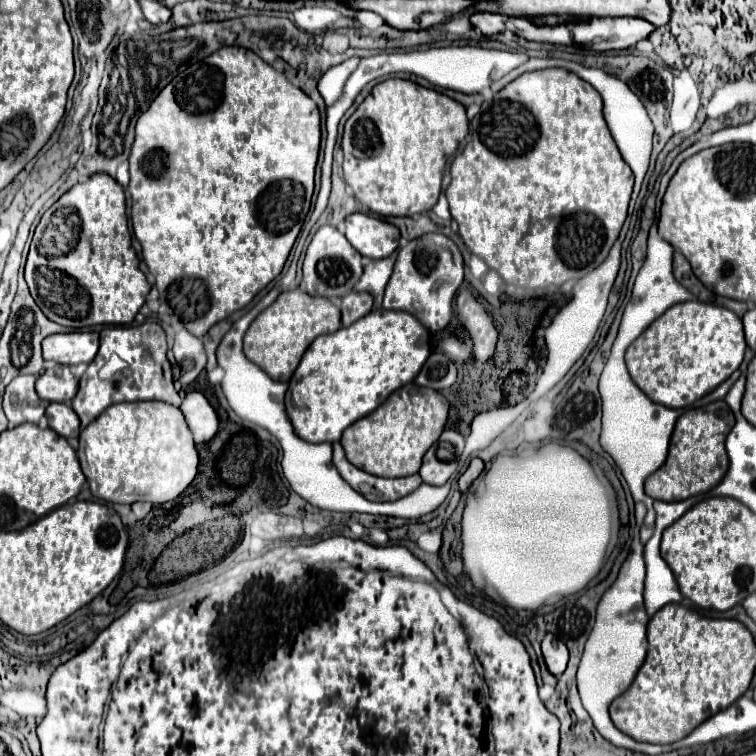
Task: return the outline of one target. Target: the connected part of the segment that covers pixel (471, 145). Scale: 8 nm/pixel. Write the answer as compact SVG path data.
M549 68L549 70L537 70L537 72L527 72L521 74L517 80L507 84L503 90L499 90L493 98L493 104L487 112L481 112L475 116L471 122L471 140L463 148L461 154L455 156L451 164L451 184L445 190L445 196L449 200L451 216L459 226L459 234L463 236L467 248L483 258L489 268L497 270L499 276L507 284L515 286L525 286L525 288L547 288L547 286L561 286L569 280L577 282L591 270L595 270L609 254L611 246L615 244L621 226L627 218L627 208L629 208L629 198L633 192L633 172L625 164L625 160L619 156L617 144L607 128L605 116L603 116L603 100L599 92L585 80L581 80L577 74L563 70L563 68Z

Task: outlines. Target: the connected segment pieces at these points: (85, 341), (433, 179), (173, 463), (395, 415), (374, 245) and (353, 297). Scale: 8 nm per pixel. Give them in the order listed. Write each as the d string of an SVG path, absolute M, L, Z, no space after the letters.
M67 332L47 336L43 340L43 358L57 364L91 362L99 349L99 333Z
M391 78L377 84L345 124L343 172L355 198L381 216L413 216L431 210L441 194L443 168L469 132L465 106L457 100L409 80Z
M159 400L121 402L101 412L79 436L77 450L91 494L117 504L175 500L197 476L199 452L181 408Z
M415 382L405 384L395 390L375 412L357 420L341 436L341 446L347 454L347 460L381 478L399 478L419 472L423 454L439 440L443 426L447 422L449 404L437 390L421 388Z
M351 214L345 220L345 236L355 250L373 260L391 256L401 238L397 226L369 214Z
M351 292L343 298L341 314L343 314L343 326L351 326L361 316L369 314L373 308L373 296L369 292Z

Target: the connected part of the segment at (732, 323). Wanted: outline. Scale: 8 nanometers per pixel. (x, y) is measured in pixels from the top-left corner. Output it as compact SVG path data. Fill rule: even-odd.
M689 300L677 306L671 306L663 316L659 316L629 348L625 354L625 362L633 382L657 404L667 408L685 408L705 396L709 390L715 390L721 382L725 382L743 362L745 356L745 336L741 318L729 308Z

